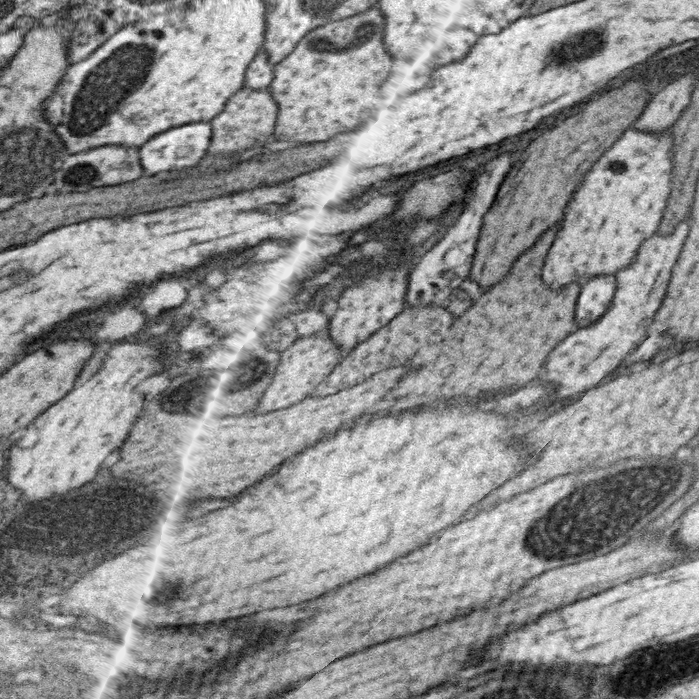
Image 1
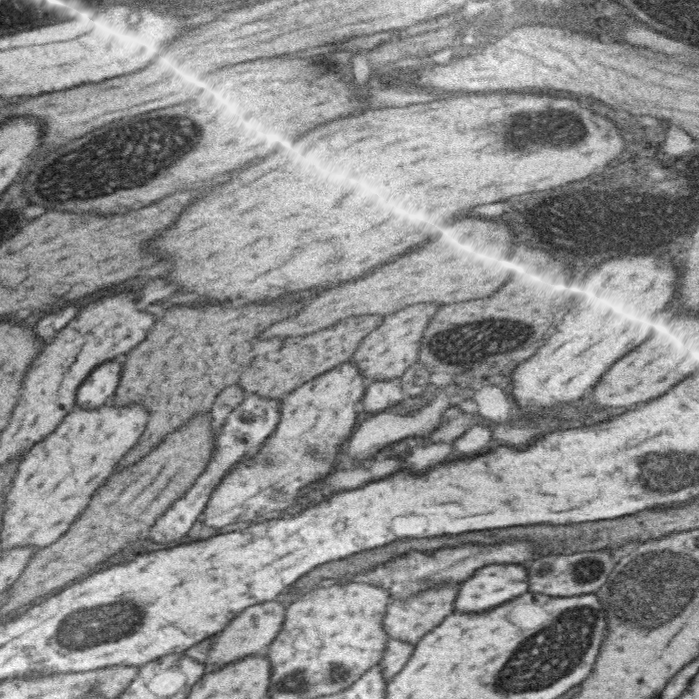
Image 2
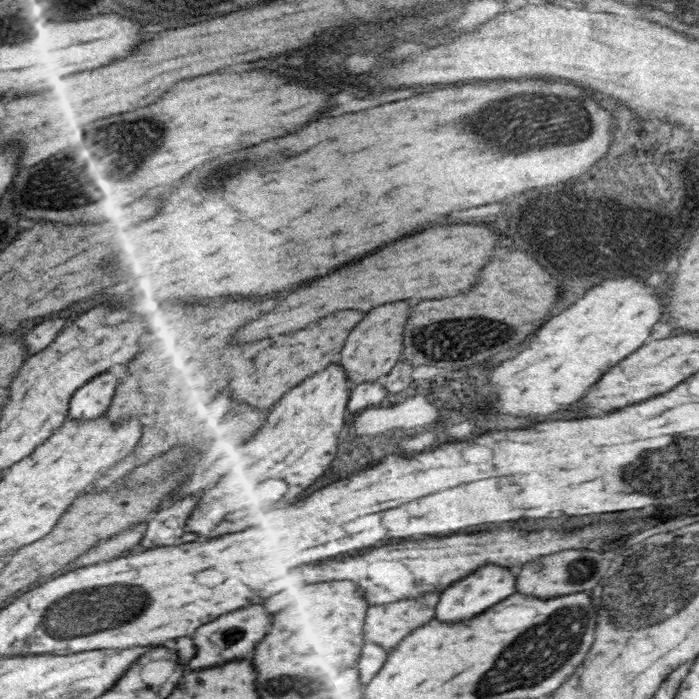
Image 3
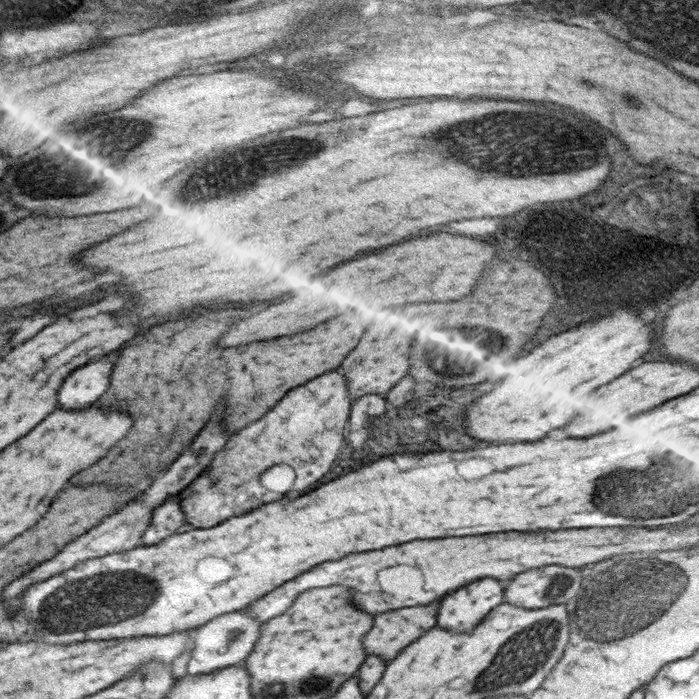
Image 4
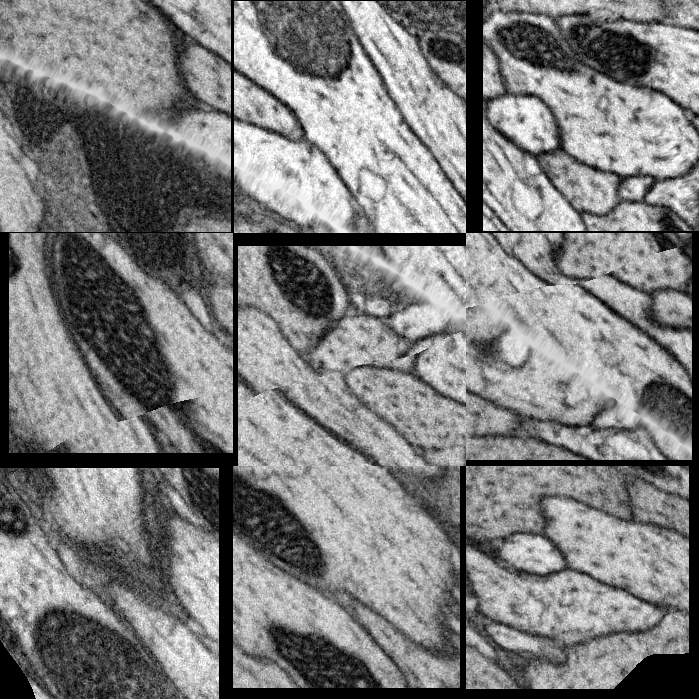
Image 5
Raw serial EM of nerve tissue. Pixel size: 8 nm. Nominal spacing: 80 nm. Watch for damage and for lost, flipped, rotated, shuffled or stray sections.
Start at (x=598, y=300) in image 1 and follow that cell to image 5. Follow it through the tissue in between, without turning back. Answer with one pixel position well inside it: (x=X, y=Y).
(x=530, y=553)

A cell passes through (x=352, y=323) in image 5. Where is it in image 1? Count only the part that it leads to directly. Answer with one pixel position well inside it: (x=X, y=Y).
(x=301, y=368)

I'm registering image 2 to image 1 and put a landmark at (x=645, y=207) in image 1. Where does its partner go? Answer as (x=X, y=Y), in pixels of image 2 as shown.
(x=42, y=463)

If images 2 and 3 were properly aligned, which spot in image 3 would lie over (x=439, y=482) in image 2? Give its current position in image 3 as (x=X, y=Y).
(x=424, y=474)

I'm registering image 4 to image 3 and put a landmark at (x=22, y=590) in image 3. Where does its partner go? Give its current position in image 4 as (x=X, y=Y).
(x=19, y=581)

